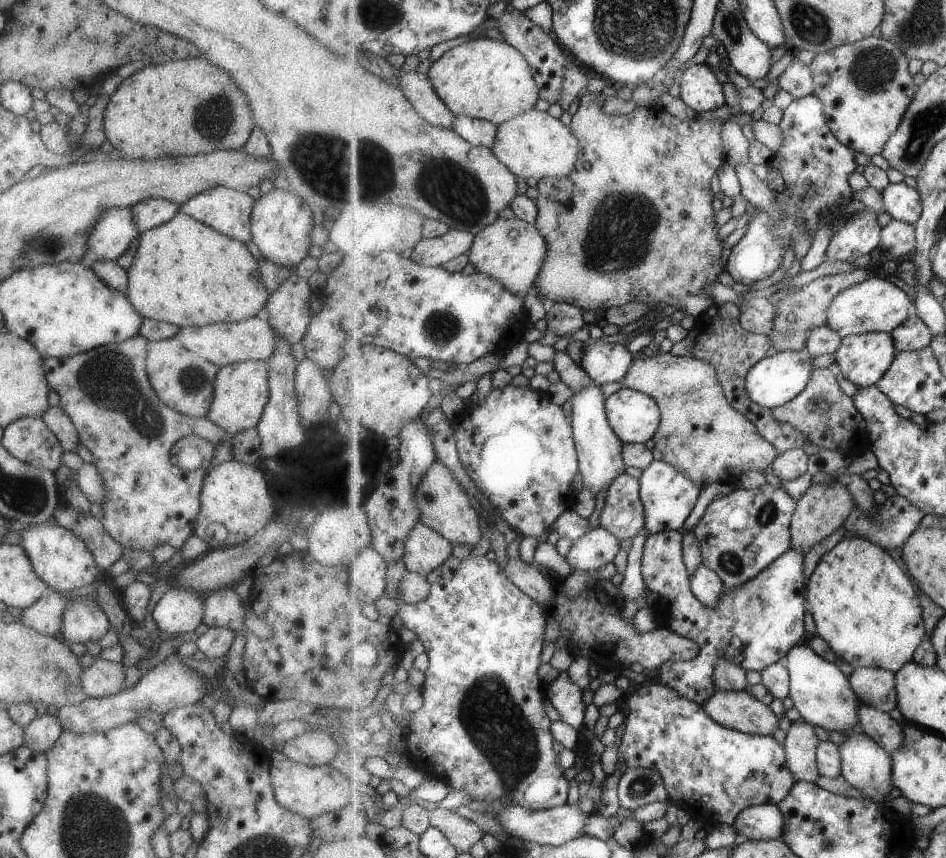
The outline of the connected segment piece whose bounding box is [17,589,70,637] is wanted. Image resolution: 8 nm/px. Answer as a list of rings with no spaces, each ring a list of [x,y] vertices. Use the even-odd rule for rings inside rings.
[[[48,589],[31,606],[21,609],[17,621],[42,635],[57,637],[63,611],[69,602],[61,593]]]

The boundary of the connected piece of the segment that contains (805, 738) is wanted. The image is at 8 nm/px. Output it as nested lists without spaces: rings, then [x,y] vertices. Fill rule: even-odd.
[[[803,718],[790,725],[785,743],[788,767],[797,781],[817,782],[818,746],[821,744],[817,730]]]

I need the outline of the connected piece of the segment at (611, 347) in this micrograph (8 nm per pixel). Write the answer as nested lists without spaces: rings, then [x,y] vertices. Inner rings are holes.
[[[590,340],[583,347],[581,366],[599,385],[620,381],[629,372],[634,354],[626,343],[605,343]]]

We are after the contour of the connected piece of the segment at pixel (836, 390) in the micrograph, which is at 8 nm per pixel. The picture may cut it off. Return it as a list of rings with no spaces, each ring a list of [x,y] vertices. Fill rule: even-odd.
[[[832,367],[816,368],[805,390],[793,400],[772,409],[772,413],[779,422],[798,428],[809,443],[843,452],[847,457],[863,453],[870,445],[866,418],[857,408],[855,399],[841,390]]]

